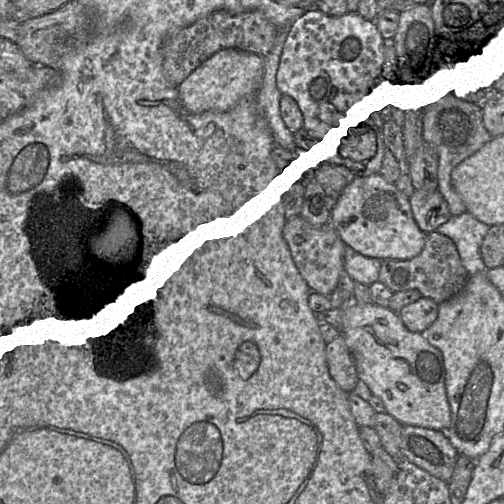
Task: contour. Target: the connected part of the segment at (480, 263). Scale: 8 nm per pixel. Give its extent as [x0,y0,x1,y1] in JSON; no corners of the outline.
[435,211,490,275]

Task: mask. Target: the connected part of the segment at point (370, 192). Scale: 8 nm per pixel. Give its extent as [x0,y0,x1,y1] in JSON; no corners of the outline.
[330,173,426,260]

